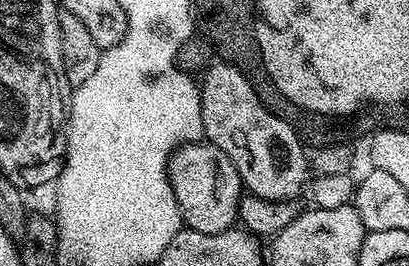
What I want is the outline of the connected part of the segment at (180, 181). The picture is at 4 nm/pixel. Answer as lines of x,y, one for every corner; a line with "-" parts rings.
195,145
190,148
190,151
191,155
185,156
183,163
177,164
176,167
174,164
169,171
171,188
175,194
179,212
183,215
184,224
197,233
221,233
232,230
239,218
239,204
245,195
243,182
233,161
228,155
221,153
221,149
210,145

